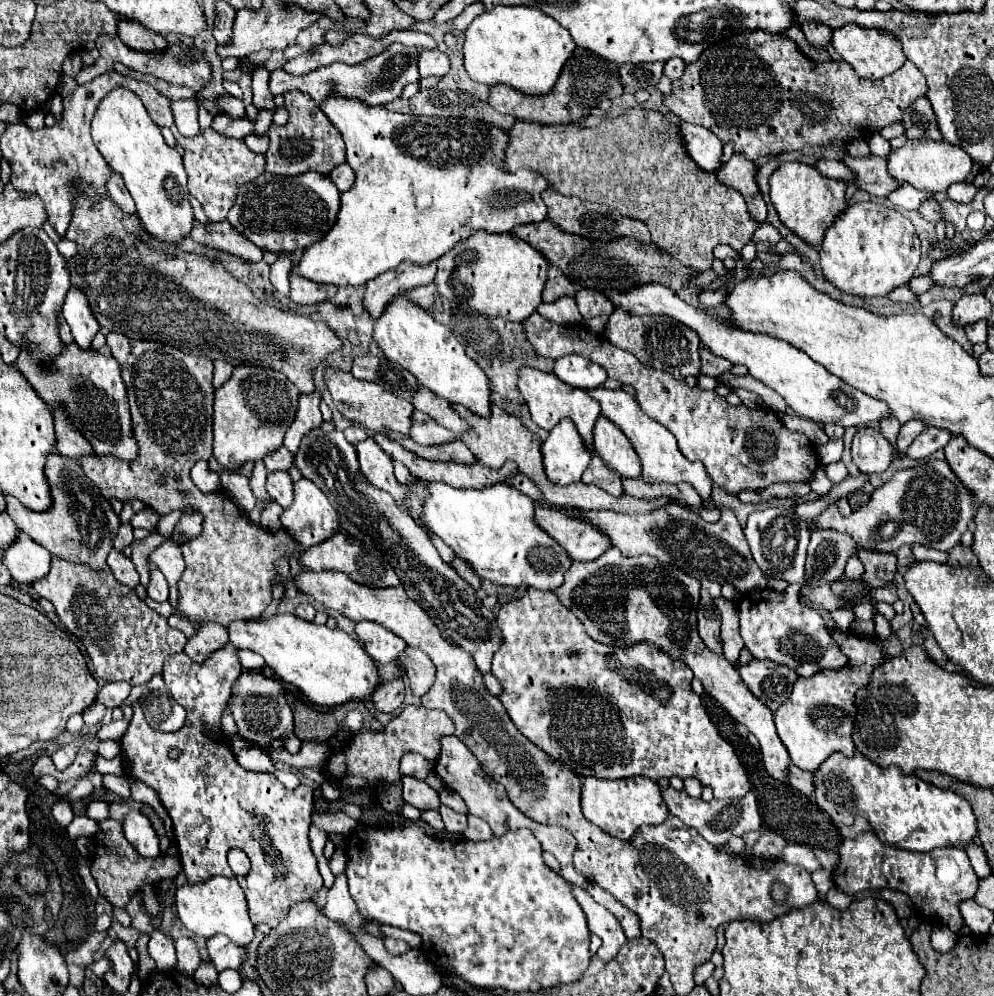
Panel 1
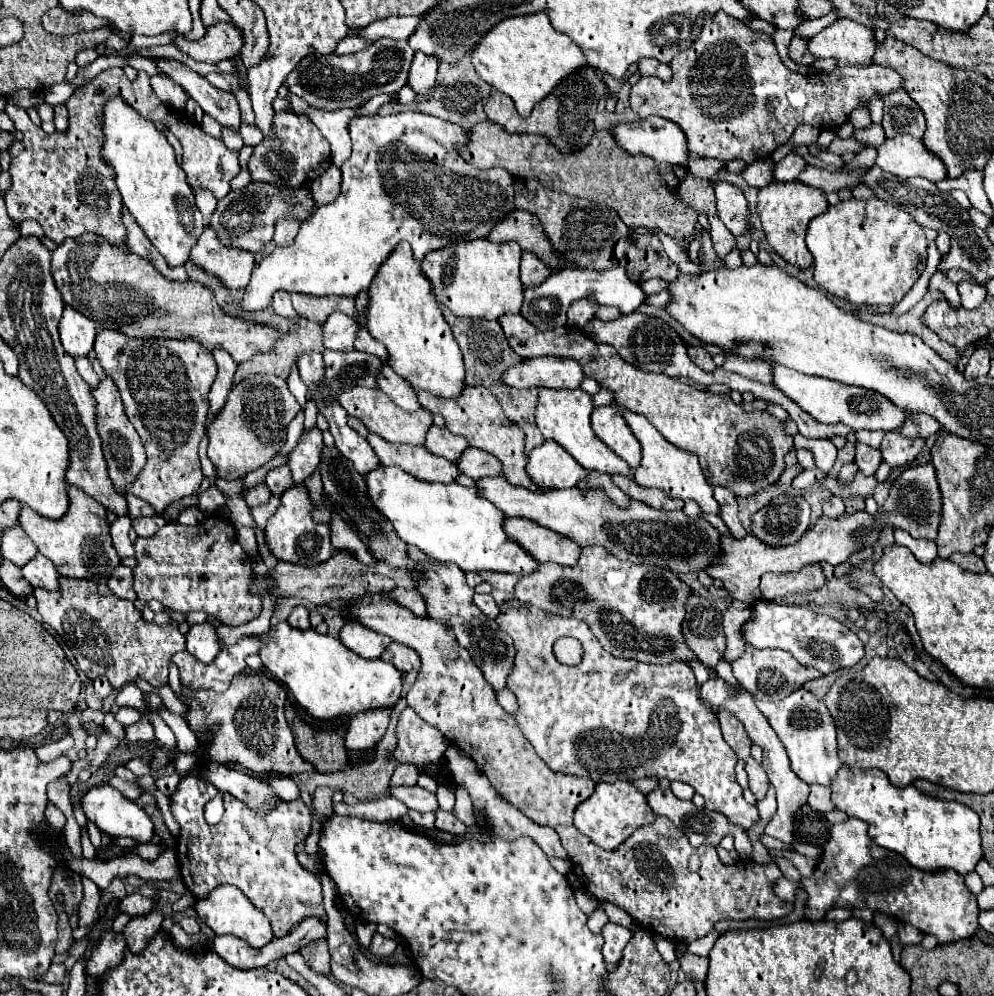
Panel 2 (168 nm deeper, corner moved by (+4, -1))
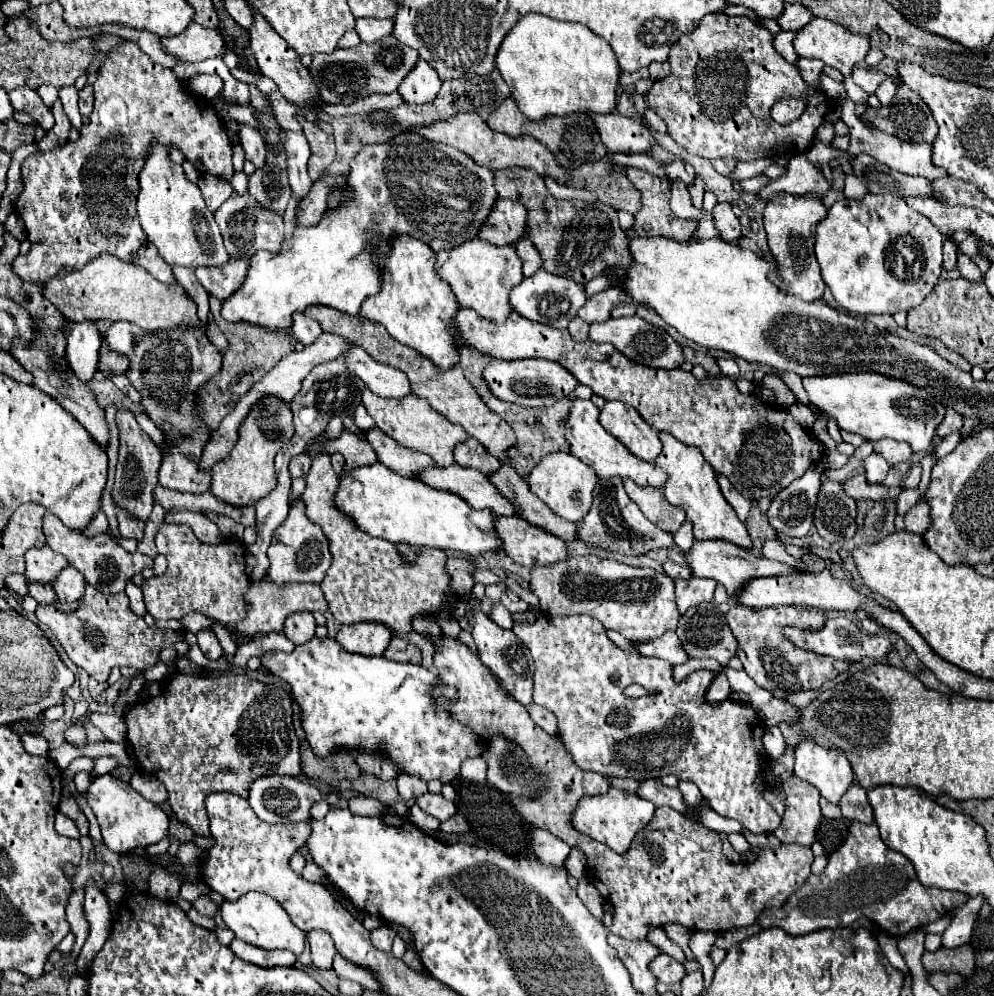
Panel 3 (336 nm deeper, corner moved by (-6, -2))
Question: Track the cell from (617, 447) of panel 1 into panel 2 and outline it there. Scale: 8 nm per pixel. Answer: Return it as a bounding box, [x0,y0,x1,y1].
[592,405,640,469]

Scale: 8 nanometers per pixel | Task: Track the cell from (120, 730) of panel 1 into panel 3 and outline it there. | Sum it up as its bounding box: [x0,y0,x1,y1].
[20,732,48,756]

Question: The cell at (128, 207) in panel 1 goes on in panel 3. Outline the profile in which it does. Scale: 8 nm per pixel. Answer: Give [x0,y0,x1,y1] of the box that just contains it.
[174,266,208,324]

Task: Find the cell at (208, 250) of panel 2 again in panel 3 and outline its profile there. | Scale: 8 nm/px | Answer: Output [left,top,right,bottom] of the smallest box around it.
[194,258,248,300]

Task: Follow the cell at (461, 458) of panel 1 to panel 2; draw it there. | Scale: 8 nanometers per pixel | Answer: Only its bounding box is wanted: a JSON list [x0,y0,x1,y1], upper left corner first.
[456,447,502,479]

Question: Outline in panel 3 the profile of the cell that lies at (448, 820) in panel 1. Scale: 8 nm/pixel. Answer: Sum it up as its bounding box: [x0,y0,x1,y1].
[440,814,470,834]

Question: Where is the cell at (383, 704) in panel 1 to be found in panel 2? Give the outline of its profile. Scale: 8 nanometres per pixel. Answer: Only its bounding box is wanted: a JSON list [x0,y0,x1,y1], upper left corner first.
[346,709,392,749]

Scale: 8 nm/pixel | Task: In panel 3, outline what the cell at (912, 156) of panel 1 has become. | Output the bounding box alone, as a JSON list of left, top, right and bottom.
[840,98,946,180]

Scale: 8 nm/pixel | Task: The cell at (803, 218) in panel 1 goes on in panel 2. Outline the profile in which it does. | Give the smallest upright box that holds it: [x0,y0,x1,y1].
[758,181,828,269]

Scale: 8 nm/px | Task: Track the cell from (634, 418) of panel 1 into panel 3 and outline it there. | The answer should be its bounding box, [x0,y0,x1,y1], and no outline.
[654,432,752,550]

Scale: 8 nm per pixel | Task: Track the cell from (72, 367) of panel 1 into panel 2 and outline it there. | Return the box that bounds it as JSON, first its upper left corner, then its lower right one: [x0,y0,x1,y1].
[92,377,146,493]

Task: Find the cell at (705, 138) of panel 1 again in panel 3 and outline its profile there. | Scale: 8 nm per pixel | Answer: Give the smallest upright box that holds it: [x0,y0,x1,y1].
[590,110,654,154]

